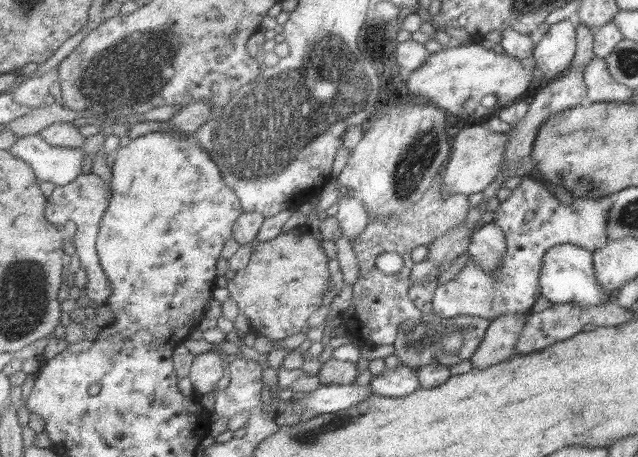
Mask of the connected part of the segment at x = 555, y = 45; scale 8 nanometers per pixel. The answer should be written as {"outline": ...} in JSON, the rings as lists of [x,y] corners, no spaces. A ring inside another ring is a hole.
{"outline":[[[568,19],[559,21],[559,23],[555,23],[543,30],[543,37],[535,45],[531,55],[538,74],[536,79],[538,85],[543,86],[551,82],[555,77],[561,76],[569,69],[576,49],[576,34],[574,30],[573,23],[570,23]]]}

